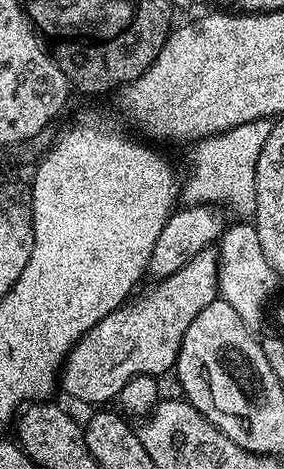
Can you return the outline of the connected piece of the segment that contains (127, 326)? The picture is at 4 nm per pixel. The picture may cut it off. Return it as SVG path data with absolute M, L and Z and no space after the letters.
M214 249L201 251L188 265L176 269L167 279L158 279L155 287L151 289L150 295L143 299L135 298L127 302L125 306L117 311L108 313L96 326L82 336L75 343L66 362L62 364L60 372L60 387L67 391L74 399L82 403L98 403L94 405L106 405L109 401L117 400L118 395L132 381L132 377L141 375L152 375L162 377L165 371L173 372L178 362L180 353L180 341L184 333L188 333L188 325L196 321L198 314L206 306L212 305L214 299L219 298L218 293L218 252Z

